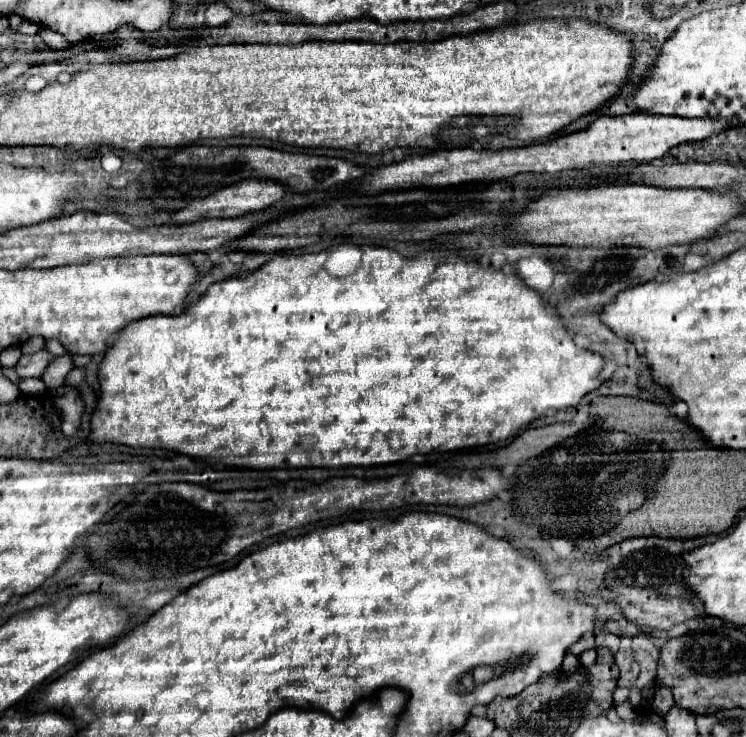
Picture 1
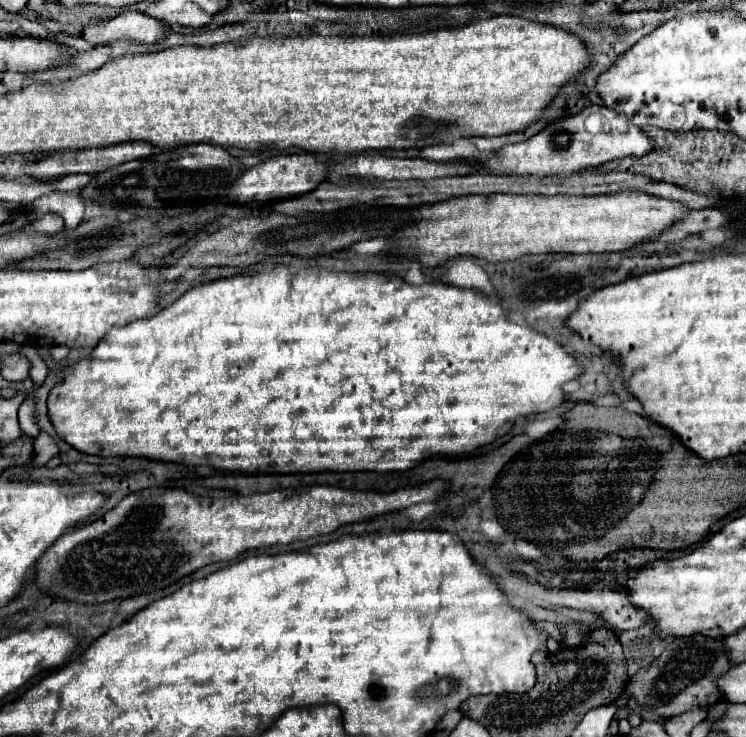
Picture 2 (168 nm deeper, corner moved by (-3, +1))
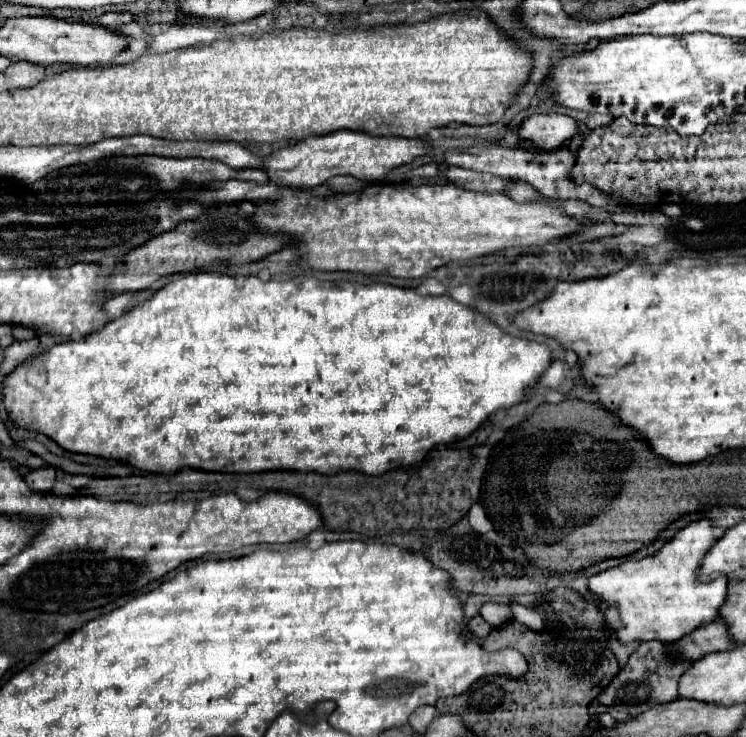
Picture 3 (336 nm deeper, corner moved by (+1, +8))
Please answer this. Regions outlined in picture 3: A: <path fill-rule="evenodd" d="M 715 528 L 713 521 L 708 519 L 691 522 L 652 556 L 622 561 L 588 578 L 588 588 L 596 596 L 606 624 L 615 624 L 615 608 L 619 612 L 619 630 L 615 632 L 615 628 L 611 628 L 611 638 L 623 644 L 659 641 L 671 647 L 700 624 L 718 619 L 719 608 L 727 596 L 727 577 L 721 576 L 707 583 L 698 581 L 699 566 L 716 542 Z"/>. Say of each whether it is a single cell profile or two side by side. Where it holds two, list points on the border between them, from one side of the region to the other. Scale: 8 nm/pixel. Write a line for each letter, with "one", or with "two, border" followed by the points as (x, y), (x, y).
A: one

